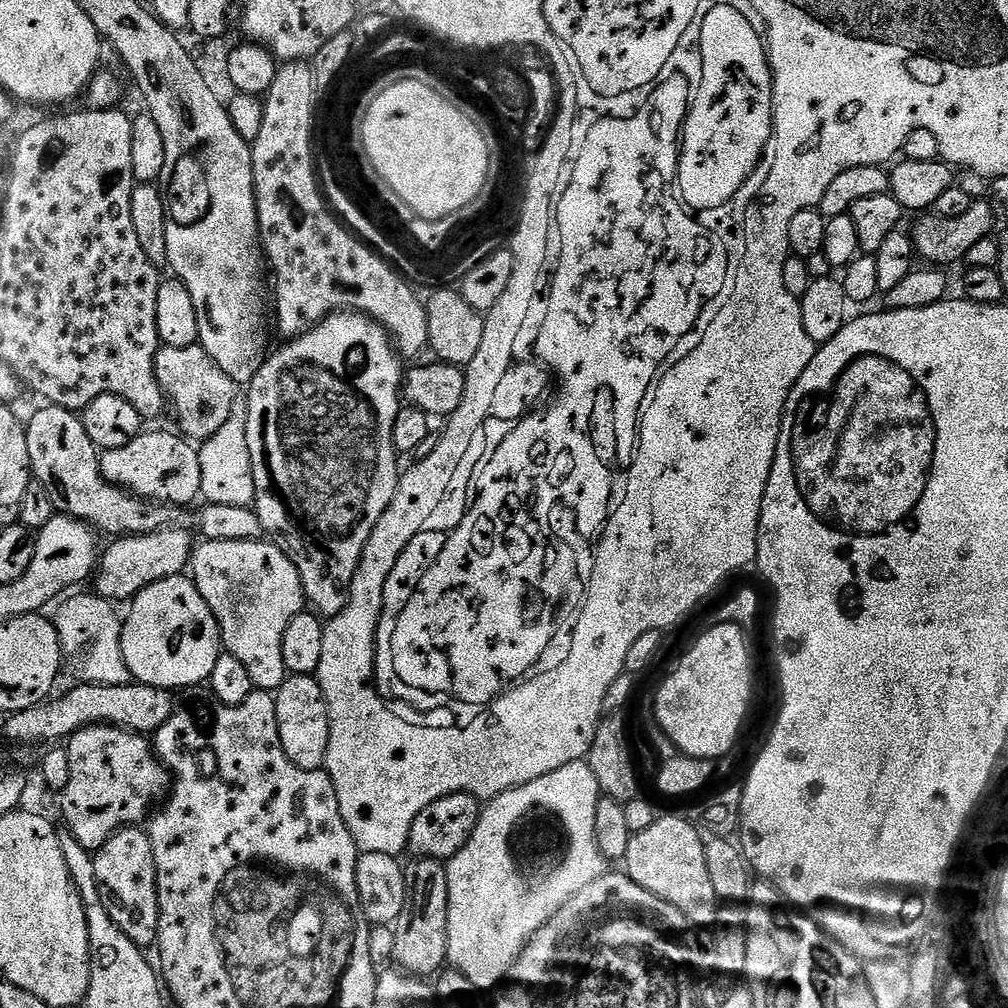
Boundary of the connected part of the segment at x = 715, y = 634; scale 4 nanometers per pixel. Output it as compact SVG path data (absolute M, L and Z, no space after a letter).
M713 623L713 628L708 628L696 641L692 644L692 649L681 658L676 664L676 669L665 678L660 684L660 689L656 692L656 716L655 723L659 724L663 732L668 735L670 742L674 742L674 746L678 746L678 750L682 750L686 755L694 758L702 758L713 762L719 761L719 756L724 756L736 744L736 739L740 736L740 727L744 724L744 719L748 716L748 707L752 704L752 660L748 657L748 644L744 641L746 636L745 629L738 624L722 624Z

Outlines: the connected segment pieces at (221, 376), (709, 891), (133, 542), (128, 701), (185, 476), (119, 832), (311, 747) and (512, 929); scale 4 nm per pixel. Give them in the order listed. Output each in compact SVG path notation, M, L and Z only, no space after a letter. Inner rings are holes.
M199 343L190 346L170 346L169 348L161 346L154 358L154 374L158 378L158 386L162 386L162 394L167 407L176 415L177 426L175 427L189 441L203 442L214 434L218 434L218 430L222 430L223 424L230 418L230 410L234 410L238 386L230 378L230 374L223 372L218 362L214 362L210 354L206 354L206 350L200 347Z
M680 816L657 818L649 828L635 833L622 861L627 876L658 898L678 906L692 926L712 926L718 901L706 870L704 840L700 828Z
M173 526L164 528L161 532L113 539L109 543L112 545L105 552L103 549L98 560L98 567L94 572L95 595L113 602L119 602L119 600L128 602L146 586L162 578L181 575L189 567L194 547L193 533L188 532L183 532L180 526Z
M87 682L77 683L77 688L69 690L65 696L57 695L42 704L33 704L32 707L13 712L3 717L4 736L12 744L44 744L49 742L64 742L69 736L80 728L88 728L91 724L110 724L113 728L124 728L128 732L138 732L141 734L155 734L174 711L172 705L173 693L166 688L155 688L145 684L130 683L122 686L106 686L105 684L89 684Z
M144 430L134 438L134 442L118 446L118 450L104 452L100 458L100 469L106 482L144 500L167 502L173 506L197 499L202 486L199 451L183 435L172 432Z
M121 826L113 832L112 837L100 848L95 849L94 878L98 878L98 894L102 894L102 906L114 918L114 926L130 938L139 948L148 950L157 943L156 935L160 929L160 907L158 906L158 882L156 881L156 867L154 866L154 850L147 831L140 826Z
M289 675L274 695L278 710L278 734L282 738L286 758L290 758L290 762L302 770L323 769L330 742L330 718L319 680L315 676Z
M587 759L583 760L574 760L569 764L564 766L558 766L558 770L550 770L550 774L542 774L542 778L534 778L534 782L526 782L522 786L518 786L517 788L511 788L510 790L506 790L500 796L495 796L493 800L487 801L481 807L480 817L478 818L478 822L474 826L474 830L470 834L470 838L466 842L466 846L462 846L462 850L458 850L458 854L452 857L451 860L447 861L446 867L448 870L448 958L447 963L451 965L451 967L457 968L459 972L462 974L466 974L466 978L470 978L470 982L474 982L474 986L481 990L487 990L487 988L495 989L497 985L501 983L507 977L511 967L515 963L517 957L523 952L523 948L527 945L528 940L539 928L547 925L549 921L551 921L552 917L557 915L561 911L560 907L567 905L569 901L572 900L573 897L577 897L584 886L590 884L590 882L594 882L595 879L598 879L600 875L602 875L606 871L606 861L604 855L600 853L598 850L598 842L594 838L594 810L598 806L598 802L600 801L602 793L600 787L598 786L598 778L594 778L594 770L590 770L590 766L588 765Z

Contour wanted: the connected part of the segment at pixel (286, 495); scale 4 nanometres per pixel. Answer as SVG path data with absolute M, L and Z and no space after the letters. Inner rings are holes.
M333 312L306 334L284 342L277 352L275 349L265 360L262 370L258 370L258 374L246 388L248 397L246 446L250 446L250 462L254 470L256 513L265 533L279 544L284 552L288 553L290 562L294 562L294 566L299 570L305 601L324 618L337 616L347 604L348 590L352 587L352 579L360 564L366 542L378 526L378 518L382 518L382 514L390 506L396 488L400 485L402 472L401 469L396 469L398 453L394 446L394 418L398 418L402 407L402 385L406 371L405 365L402 366L400 363L402 363L402 357L396 351L392 337L377 320L371 320L360 312Z

